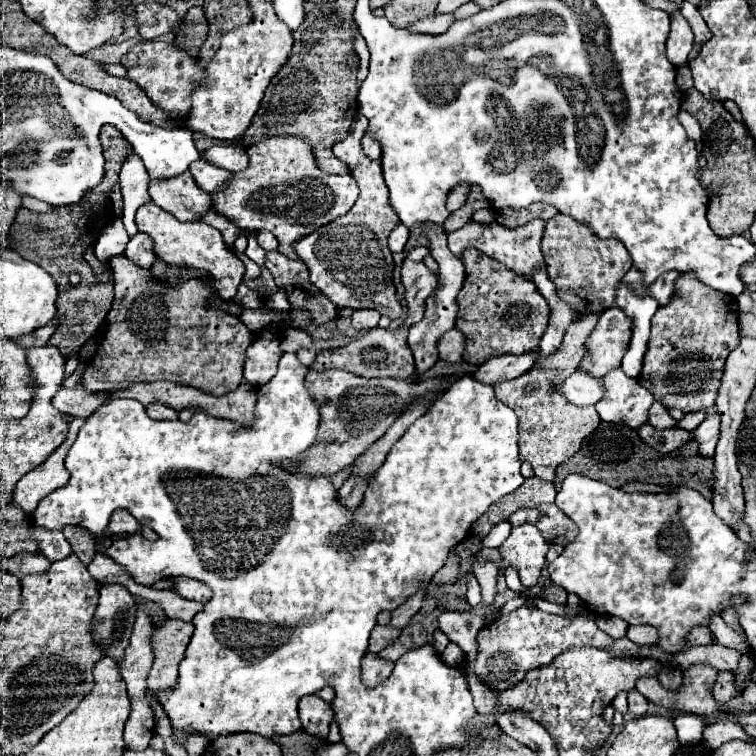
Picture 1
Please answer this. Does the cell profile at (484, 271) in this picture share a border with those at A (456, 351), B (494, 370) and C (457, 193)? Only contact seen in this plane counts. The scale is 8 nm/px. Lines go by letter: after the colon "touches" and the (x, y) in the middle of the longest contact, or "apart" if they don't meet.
A: touches (465, 340)
B: touches (506, 353)
C: apart

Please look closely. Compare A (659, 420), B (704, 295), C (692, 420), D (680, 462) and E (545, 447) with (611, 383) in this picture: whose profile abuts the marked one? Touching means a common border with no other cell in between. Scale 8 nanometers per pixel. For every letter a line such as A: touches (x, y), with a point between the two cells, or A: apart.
A: touches (648, 410)
B: touches (645, 388)
C: apart
D: touches (620, 423)
E: touches (597, 413)

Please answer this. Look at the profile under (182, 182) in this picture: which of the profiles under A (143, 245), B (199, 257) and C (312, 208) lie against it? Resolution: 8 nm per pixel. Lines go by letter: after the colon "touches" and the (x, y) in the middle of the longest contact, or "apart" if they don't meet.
A: apart
B: touches (171, 213)
C: touches (211, 201)

